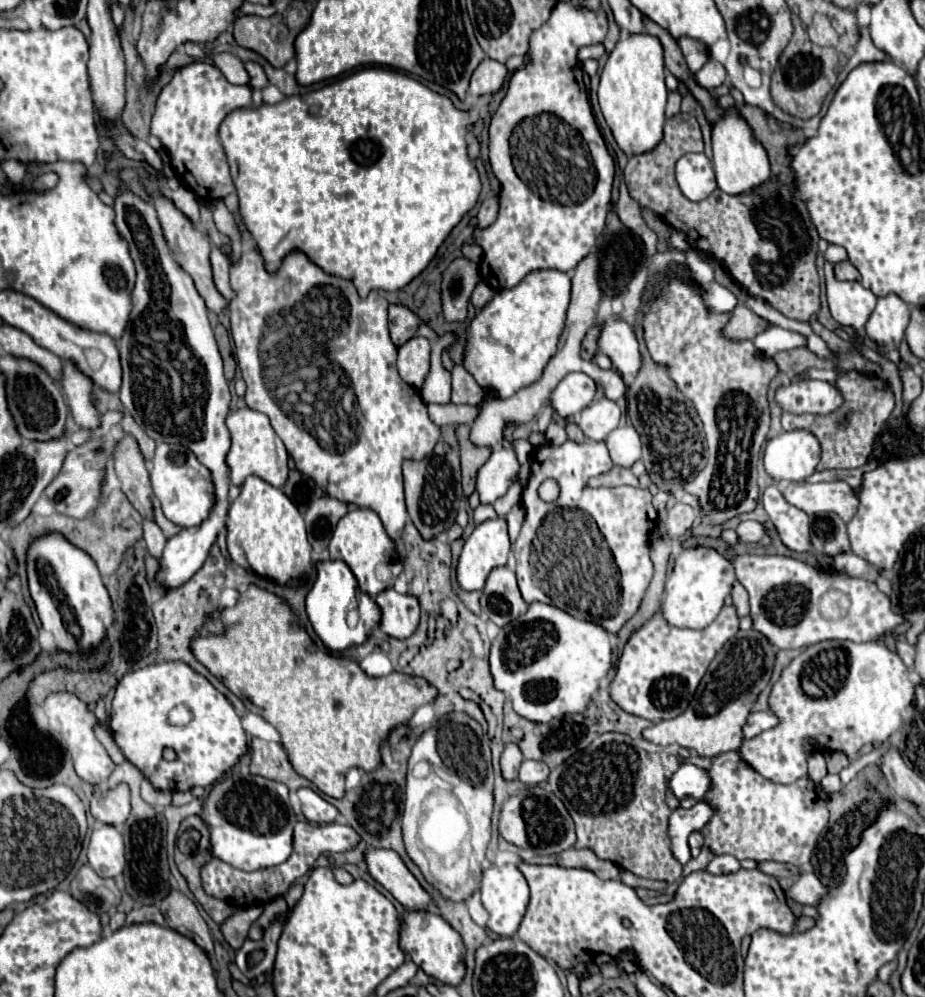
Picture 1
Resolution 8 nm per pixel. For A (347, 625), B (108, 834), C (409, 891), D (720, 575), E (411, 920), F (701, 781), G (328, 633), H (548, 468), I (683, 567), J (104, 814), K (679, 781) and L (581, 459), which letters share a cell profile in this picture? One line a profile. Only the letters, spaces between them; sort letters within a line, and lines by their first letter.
A G
B
C
D I
E
F K
H L
J

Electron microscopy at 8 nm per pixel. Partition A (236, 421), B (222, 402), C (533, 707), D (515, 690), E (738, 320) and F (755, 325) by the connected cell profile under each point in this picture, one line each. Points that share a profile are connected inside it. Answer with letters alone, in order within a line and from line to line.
A
B
C D
E F

